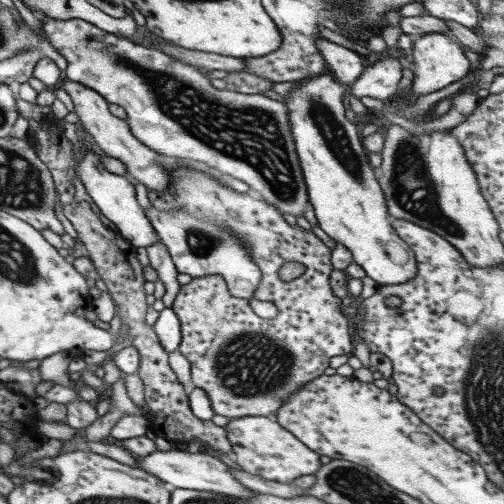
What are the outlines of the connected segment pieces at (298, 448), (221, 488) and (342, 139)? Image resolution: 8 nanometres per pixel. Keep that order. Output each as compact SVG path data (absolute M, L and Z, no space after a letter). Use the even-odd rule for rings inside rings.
M264 415L231 419L225 430L226 439L234 450L232 455L234 462L243 471L248 471L248 474L284 484L293 484L300 476L315 475L322 466L320 456L316 452L280 426L278 421L274 422Z
M175 448L169 452L156 450L156 452L148 454L148 456L134 457L140 469L156 478L160 478L160 480L168 483L171 488L214 492L216 494L230 496L234 499L239 498L240 500L242 500L242 498L252 498L256 496L254 491L246 489L241 482L238 482L238 480L232 476L231 469L226 466L226 463L209 454L190 454L190 452Z
M330 72L314 74L300 80L294 88L290 88L288 97L285 99L295 149L309 194L309 204L314 207L318 226L336 243L351 250L353 262L365 270L366 276L375 280L378 286L399 285L416 276L415 254L392 229L386 197L377 181L377 171L369 163L368 152L358 136L358 128L346 119L344 114L345 99L344 86L340 86L340 82L336 82ZM392 240L400 242L402 256L406 256L406 260L404 258L402 258L402 262L392 260L392 256L388 252L388 242L392 242Z

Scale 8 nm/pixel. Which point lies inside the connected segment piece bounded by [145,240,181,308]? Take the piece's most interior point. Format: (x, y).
(160, 259)

